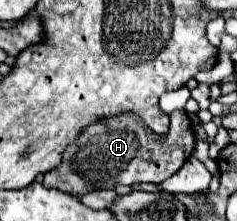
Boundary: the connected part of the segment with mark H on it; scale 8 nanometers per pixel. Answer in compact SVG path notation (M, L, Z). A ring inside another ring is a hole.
M179 109L171 113L171 127L163 137L155 135L135 113L127 111L123 115L101 119L99 123L85 127L79 133L79 139L75 139L75 143L67 145L67 151L63 151L59 167L43 175L41 183L75 197L81 197L87 191L113 189L115 185L133 185L139 181L161 183L183 167L193 149L193 123L185 111Z

